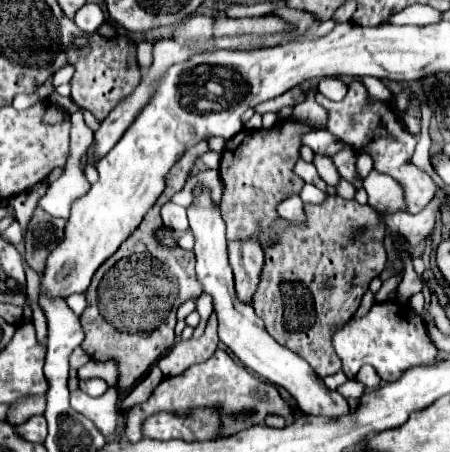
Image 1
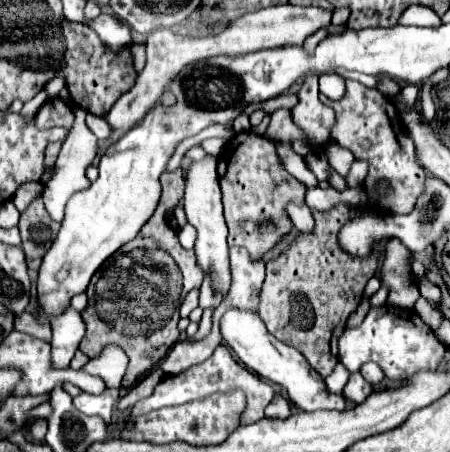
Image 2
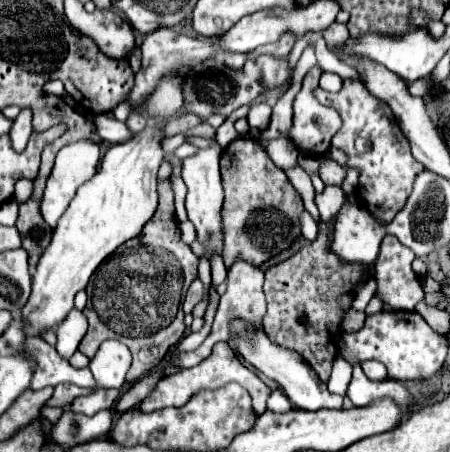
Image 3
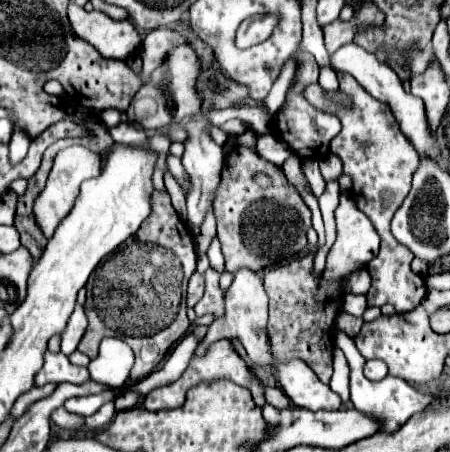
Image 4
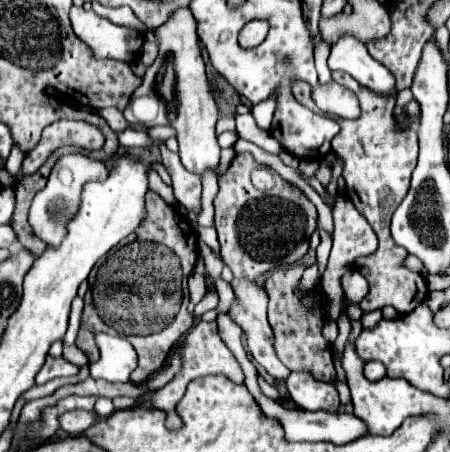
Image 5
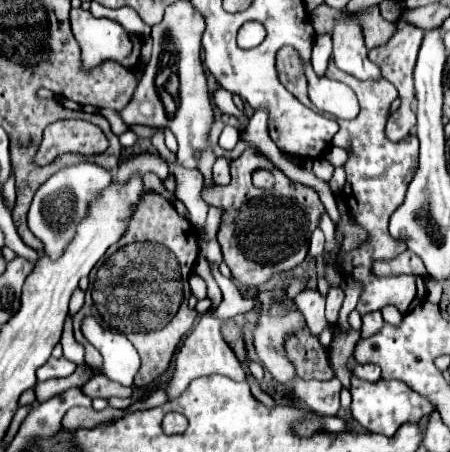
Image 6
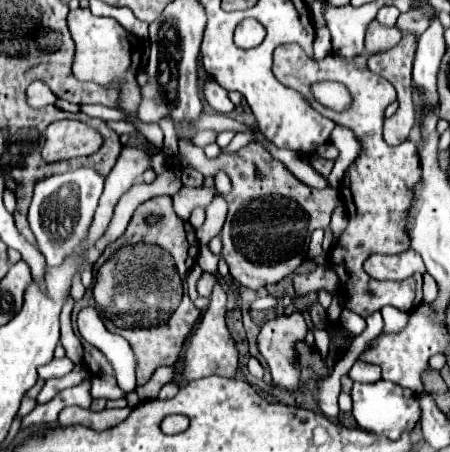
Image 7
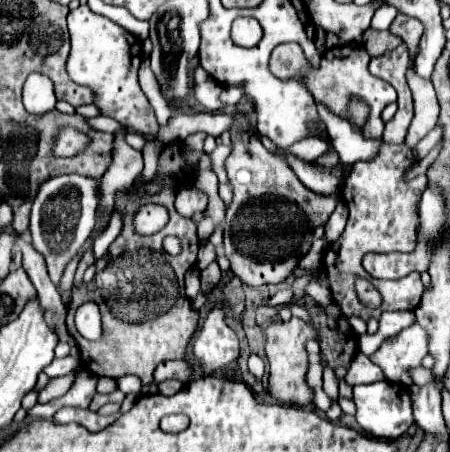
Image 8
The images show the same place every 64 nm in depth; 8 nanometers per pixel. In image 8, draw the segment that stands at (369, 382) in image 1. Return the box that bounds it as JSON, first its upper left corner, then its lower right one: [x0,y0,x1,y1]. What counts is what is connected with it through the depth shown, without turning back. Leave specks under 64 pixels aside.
[346,352,384,386]

